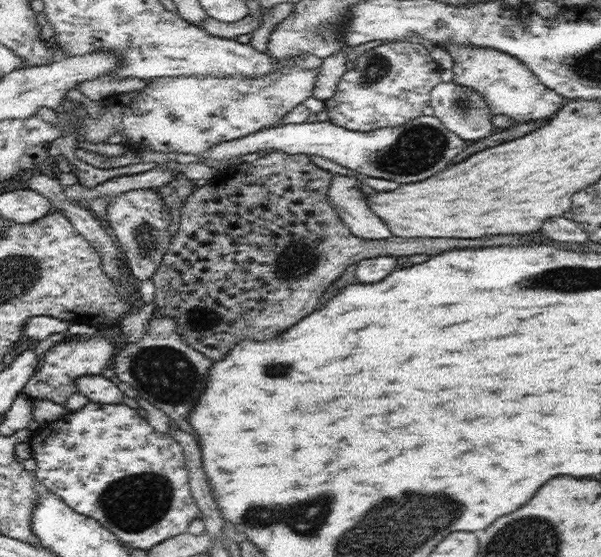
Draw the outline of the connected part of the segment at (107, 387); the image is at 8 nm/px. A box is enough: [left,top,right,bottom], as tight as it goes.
[75,375,125,404]

